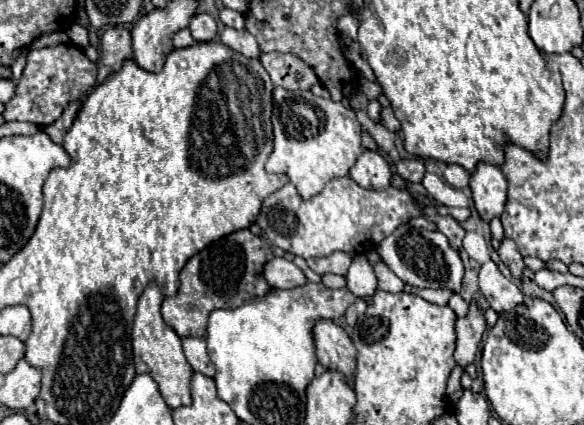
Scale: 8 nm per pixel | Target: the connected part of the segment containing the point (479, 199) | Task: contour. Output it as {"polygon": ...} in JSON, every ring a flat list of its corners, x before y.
{"polygon":[[478,162,476,170,470,174,470,190,474,206,484,220,492,220,504,212,506,204,506,178,498,166,488,162]]}

